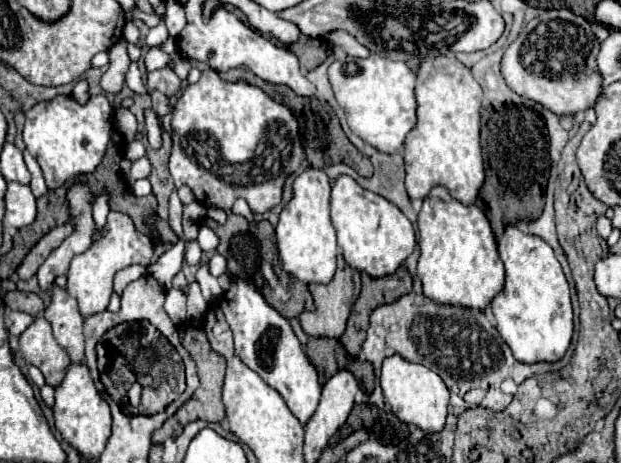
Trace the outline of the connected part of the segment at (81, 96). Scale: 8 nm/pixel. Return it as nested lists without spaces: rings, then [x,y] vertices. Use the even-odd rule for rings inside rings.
[[[79,80],[71,92],[71,96],[79,102],[79,104],[85,104],[89,100],[89,84],[85,84],[85,80]]]

